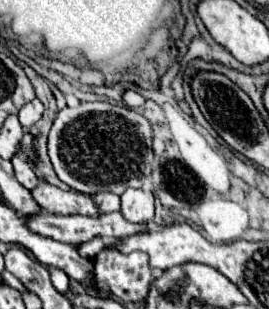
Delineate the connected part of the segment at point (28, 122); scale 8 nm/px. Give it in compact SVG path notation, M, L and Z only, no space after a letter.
M34 99L34 101L26 103L26 105L20 109L20 113L18 113L22 127L24 127L24 129L32 127L32 125L42 117L42 113L44 113L44 105L42 105L40 99Z

